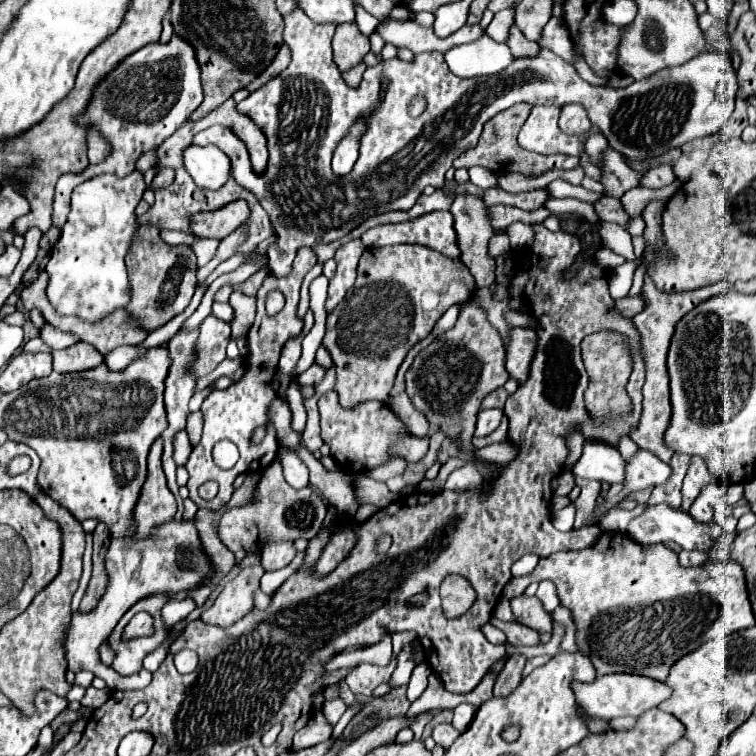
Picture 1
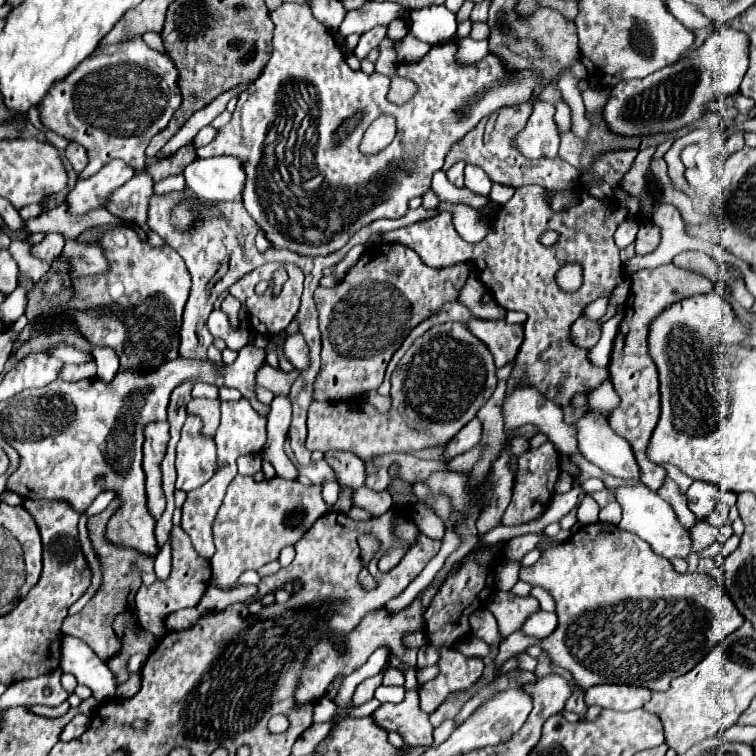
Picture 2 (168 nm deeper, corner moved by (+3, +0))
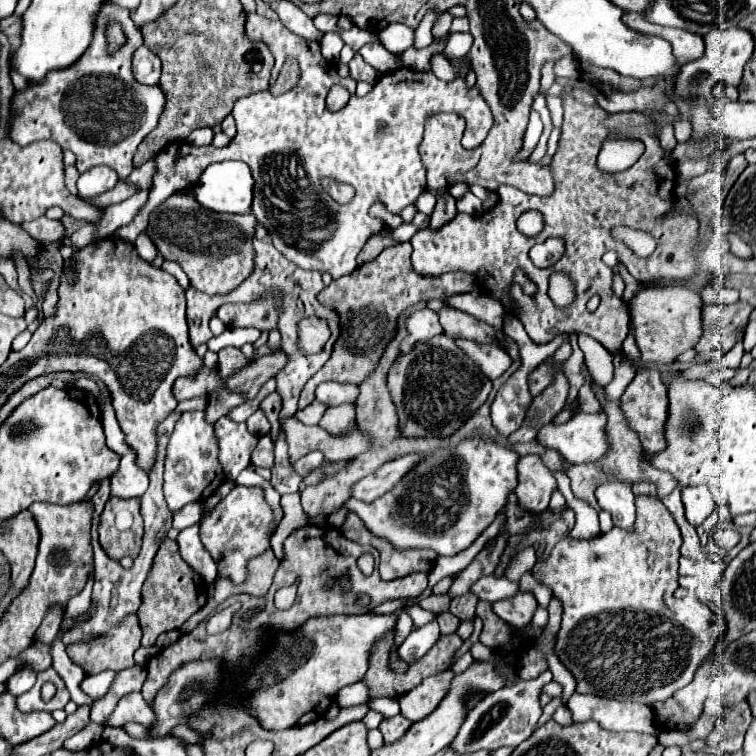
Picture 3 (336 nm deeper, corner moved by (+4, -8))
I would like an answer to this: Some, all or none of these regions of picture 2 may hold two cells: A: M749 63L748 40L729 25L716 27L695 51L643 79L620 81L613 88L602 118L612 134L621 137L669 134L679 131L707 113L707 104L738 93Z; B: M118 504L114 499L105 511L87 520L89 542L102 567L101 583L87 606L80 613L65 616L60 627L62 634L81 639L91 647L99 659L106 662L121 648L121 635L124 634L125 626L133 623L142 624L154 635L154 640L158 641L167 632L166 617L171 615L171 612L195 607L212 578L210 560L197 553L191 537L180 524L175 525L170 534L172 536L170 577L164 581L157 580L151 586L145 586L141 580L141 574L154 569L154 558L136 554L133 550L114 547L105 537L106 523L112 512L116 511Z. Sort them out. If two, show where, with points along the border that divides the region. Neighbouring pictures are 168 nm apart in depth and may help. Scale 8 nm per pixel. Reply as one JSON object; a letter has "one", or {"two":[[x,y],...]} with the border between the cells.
{"A":"one","B":{"two":[[142,583],[137,588],[134,597],[137,622]]}}

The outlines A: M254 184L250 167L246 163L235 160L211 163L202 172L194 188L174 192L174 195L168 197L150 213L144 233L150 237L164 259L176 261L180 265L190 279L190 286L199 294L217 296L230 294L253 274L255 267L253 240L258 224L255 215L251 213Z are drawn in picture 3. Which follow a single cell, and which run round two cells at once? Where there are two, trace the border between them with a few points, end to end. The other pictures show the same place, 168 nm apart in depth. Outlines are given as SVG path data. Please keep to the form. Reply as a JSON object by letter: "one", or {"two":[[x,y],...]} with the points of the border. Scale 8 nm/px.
{"A":{"two":[[193,188],[195,198],[206,208],[218,212],[250,213]]}}

